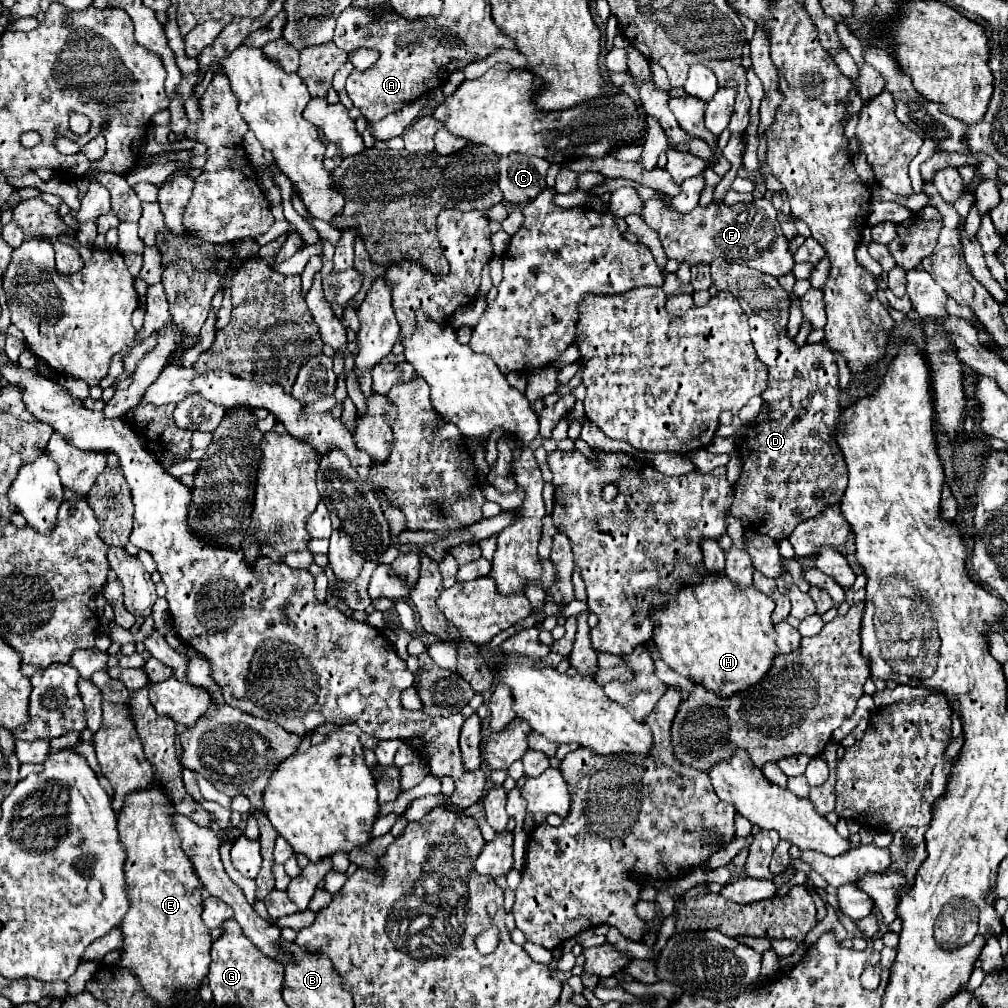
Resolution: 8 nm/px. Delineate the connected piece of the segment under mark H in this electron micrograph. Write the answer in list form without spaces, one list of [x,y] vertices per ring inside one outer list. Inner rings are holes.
[[[703,569],[703,583],[699,583],[693,589],[683,589],[677,593],[677,597],[667,603],[665,609],[653,613],[655,629],[653,629],[653,643],[657,645],[661,659],[679,675],[693,679],[697,685],[705,687],[707,691],[715,693],[717,697],[731,697],[735,693],[741,693],[759,681],[765,679],[769,673],[773,659],[777,657],[777,645],[775,645],[775,627],[771,613],[775,609],[775,603],[771,597],[763,595],[759,589],[751,587],[733,587],[727,577],[723,575],[709,575],[707,569]]]

